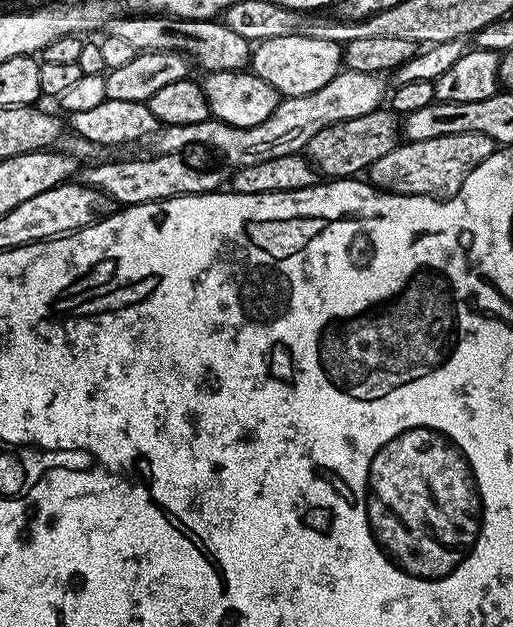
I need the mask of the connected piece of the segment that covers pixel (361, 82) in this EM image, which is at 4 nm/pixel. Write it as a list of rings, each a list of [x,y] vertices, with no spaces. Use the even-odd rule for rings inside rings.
[[[345,69],[335,75],[335,79],[331,79],[331,83],[326,83],[323,87],[319,87],[319,91],[311,91],[311,95],[299,95],[298,97],[286,97],[275,107],[275,111],[271,115],[271,119],[263,119],[263,123],[259,123],[259,127],[231,127],[231,123],[223,123],[222,121],[208,120],[203,123],[191,123],[190,125],[167,125],[158,128],[157,132],[153,134],[151,138],[151,144],[153,144],[152,152],[154,154],[159,153],[180,153],[184,154],[185,149],[189,149],[192,145],[206,145],[209,149],[214,149],[217,153],[222,153],[227,160],[233,164],[233,167],[240,167],[243,165],[250,165],[251,163],[263,163],[263,159],[279,159],[279,155],[291,155],[292,153],[301,153],[304,150],[307,143],[311,143],[311,138],[315,135],[319,135],[319,131],[323,131],[323,127],[331,127],[335,123],[343,123],[347,119],[359,119],[359,115],[367,115],[371,111],[382,108],[384,99],[387,97],[387,89],[385,93],[385,80],[386,78],[380,73],[360,73],[359,71],[351,71]]]

